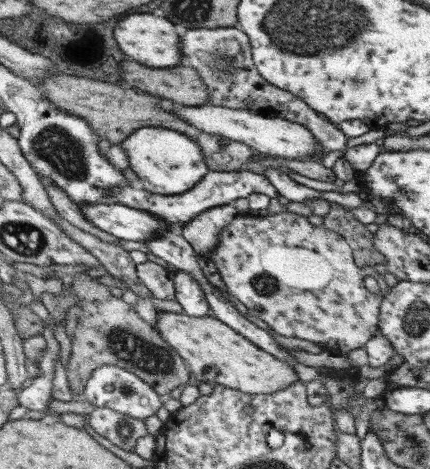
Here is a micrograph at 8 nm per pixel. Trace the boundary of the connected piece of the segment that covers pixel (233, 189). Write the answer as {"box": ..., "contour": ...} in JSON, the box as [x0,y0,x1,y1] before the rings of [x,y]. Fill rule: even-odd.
{"box":[112,170,279,229],"contour":[[[249,170],[246,171],[209,171],[203,179],[192,187],[189,191],[177,195],[159,195],[149,193],[139,185],[134,186],[127,184],[126,186],[116,187],[112,191],[114,195],[115,204],[121,204],[125,207],[132,207],[133,209],[140,209],[141,211],[148,211],[155,217],[164,219],[168,225],[173,228],[181,229],[191,219],[197,217],[199,213],[207,211],[210,208],[218,207],[218,205],[232,204],[239,197],[249,197],[252,193],[264,193],[271,199],[279,197],[278,191],[271,185],[271,182],[262,174],[257,174]]]}

